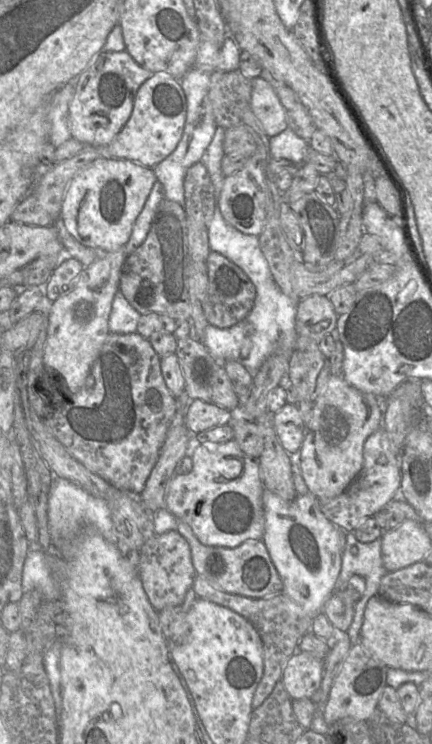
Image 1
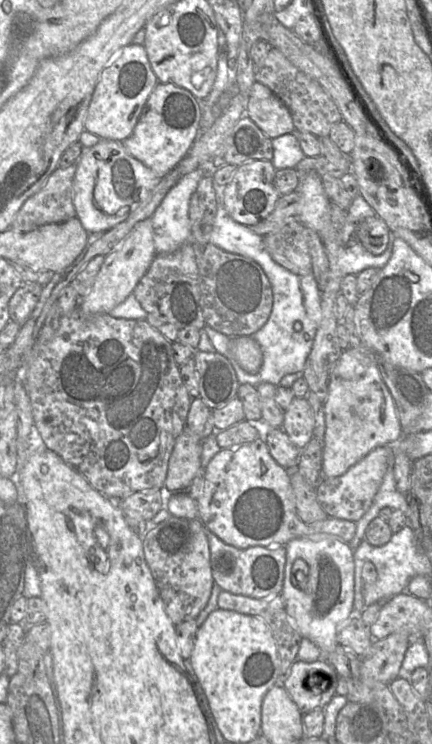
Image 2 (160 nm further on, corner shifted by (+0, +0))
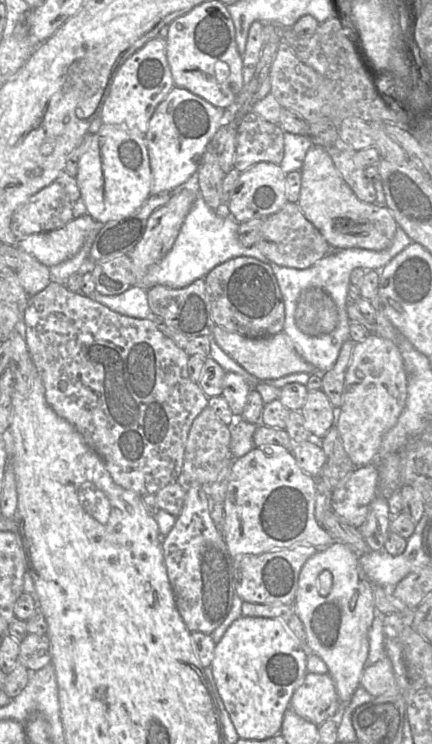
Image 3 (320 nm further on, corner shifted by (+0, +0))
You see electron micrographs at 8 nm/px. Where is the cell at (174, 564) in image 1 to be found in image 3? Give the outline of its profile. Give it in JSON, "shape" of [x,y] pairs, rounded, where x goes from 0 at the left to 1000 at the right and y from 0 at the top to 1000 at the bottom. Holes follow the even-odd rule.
{"shape":[[[458,648],[438,651],[424,683],[407,695],[407,702],[396,714],[382,722],[375,722],[373,734],[387,776],[421,833],[440,849],[461,848],[486,853],[514,839],[537,816],[539,804],[546,798],[544,761],[519,723],[488,696],[479,664]]]}

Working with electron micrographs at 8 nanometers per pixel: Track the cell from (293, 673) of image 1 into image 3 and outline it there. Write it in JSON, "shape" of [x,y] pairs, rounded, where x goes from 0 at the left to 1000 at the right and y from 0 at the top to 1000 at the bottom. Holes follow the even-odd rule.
{"shape":[[[711,905],[701,918],[681,929],[669,952],[692,964],[738,976],[766,966],[787,945],[762,906]]]}

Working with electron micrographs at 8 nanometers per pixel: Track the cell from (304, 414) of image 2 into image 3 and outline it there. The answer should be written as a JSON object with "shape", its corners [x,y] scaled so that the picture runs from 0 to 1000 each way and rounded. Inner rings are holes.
{"shape":[[[745,524],[713,526],[706,543],[694,551],[706,575],[738,589],[748,589],[775,570],[778,554]]]}

